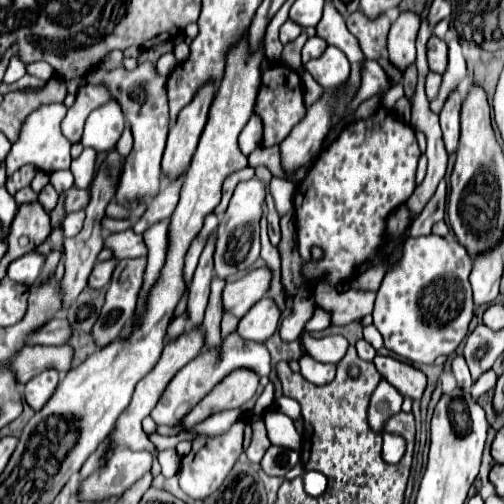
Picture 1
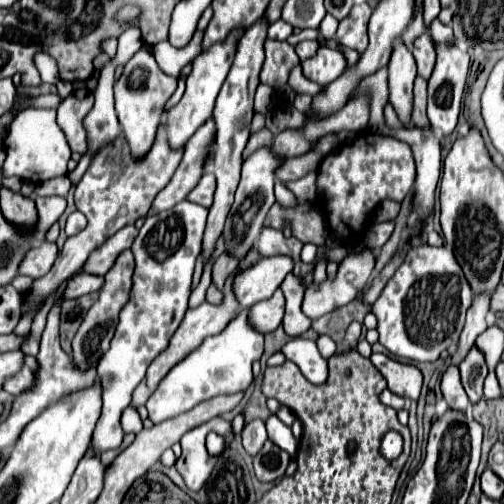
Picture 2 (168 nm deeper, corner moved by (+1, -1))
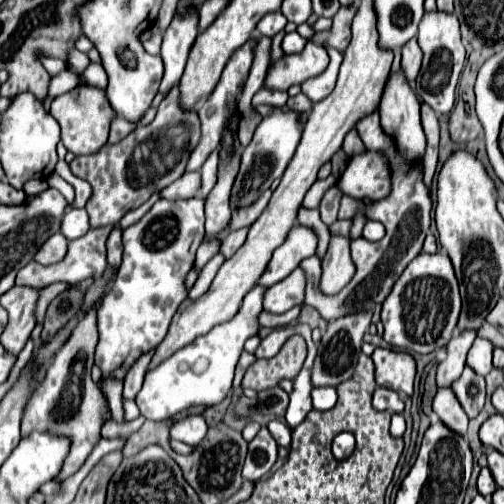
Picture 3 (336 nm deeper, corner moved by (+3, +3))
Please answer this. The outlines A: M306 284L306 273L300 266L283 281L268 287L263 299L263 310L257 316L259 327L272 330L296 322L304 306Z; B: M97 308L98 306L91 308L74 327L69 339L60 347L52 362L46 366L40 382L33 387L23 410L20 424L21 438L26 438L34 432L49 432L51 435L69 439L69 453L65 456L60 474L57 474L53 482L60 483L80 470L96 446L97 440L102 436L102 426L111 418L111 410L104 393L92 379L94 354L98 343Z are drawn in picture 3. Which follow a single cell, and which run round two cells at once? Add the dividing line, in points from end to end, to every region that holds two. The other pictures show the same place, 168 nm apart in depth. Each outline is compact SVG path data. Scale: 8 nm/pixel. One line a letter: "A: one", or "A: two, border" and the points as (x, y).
A: two, border (301, 306), (292, 306), (281, 313), (273, 313), (263, 309)
B: one

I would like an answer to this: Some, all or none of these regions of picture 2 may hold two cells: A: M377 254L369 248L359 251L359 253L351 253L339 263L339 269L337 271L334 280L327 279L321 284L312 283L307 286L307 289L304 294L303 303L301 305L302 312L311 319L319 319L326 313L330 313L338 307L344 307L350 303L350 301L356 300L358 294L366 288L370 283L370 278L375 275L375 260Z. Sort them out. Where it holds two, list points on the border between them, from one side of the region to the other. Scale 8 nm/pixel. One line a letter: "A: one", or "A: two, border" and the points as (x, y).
A: one

